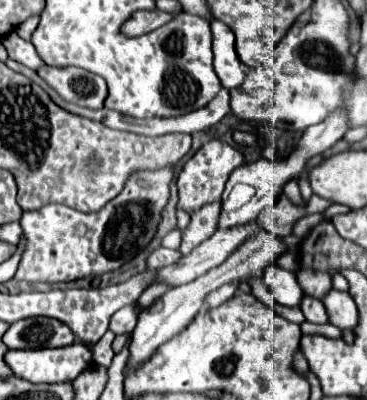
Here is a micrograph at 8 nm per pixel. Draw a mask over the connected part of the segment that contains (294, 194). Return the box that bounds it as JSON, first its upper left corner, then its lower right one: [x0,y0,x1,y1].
[284,182,306,206]

